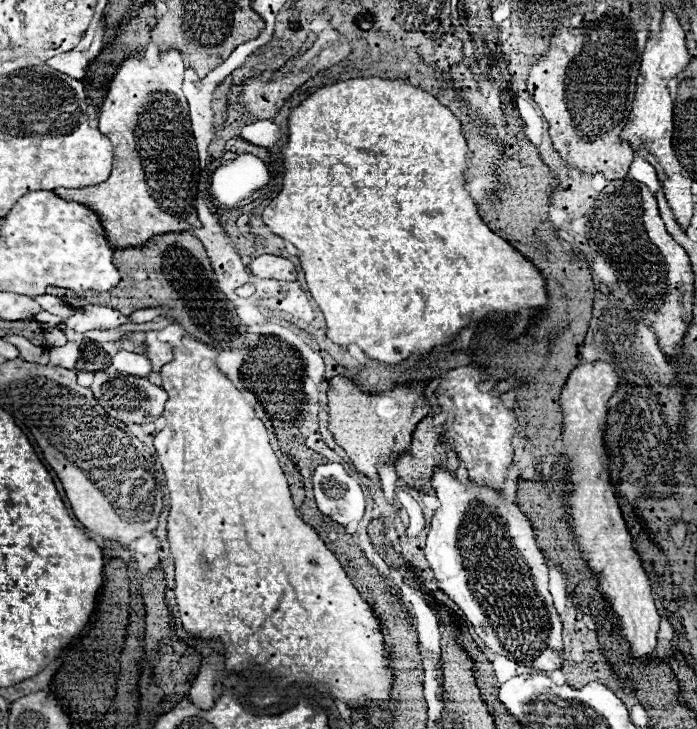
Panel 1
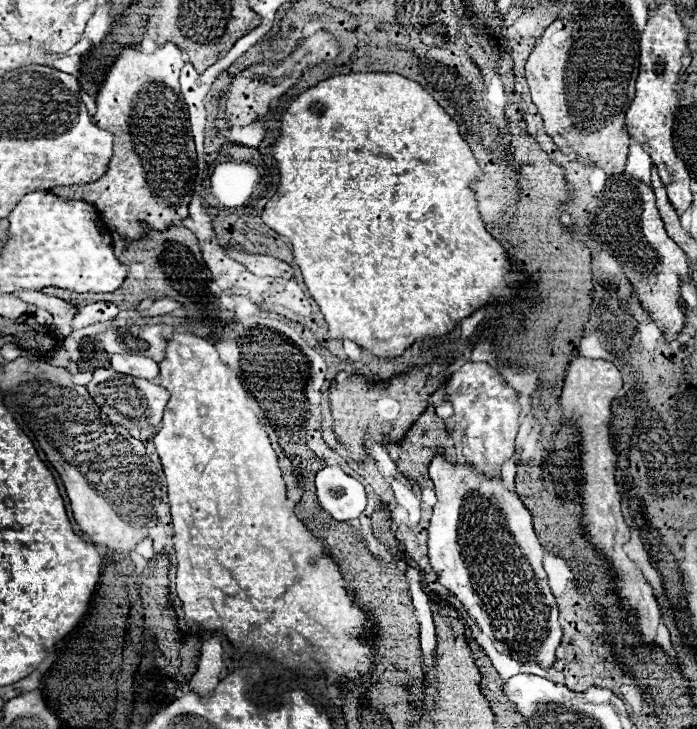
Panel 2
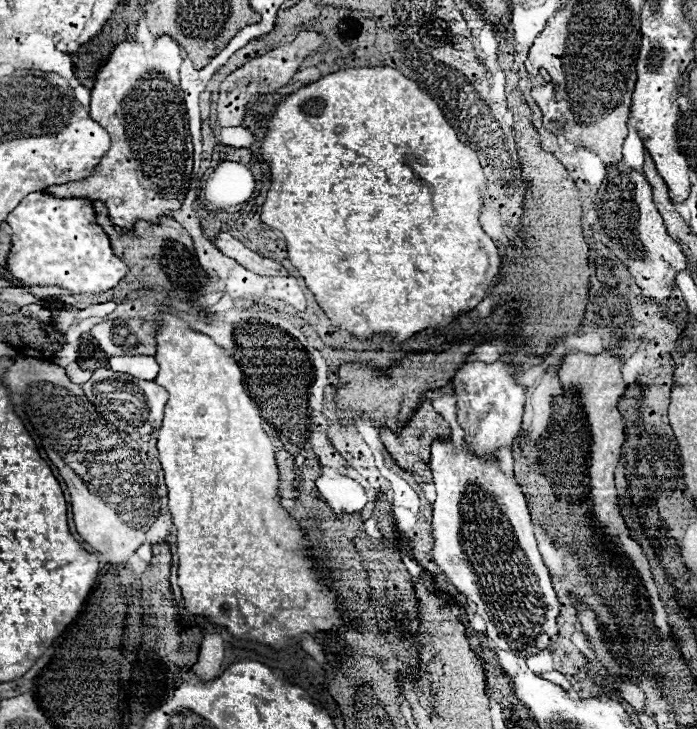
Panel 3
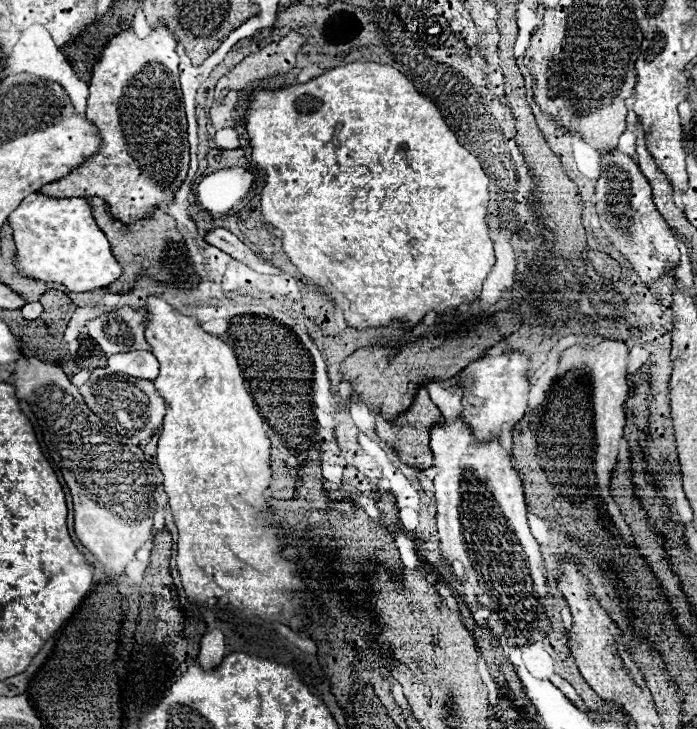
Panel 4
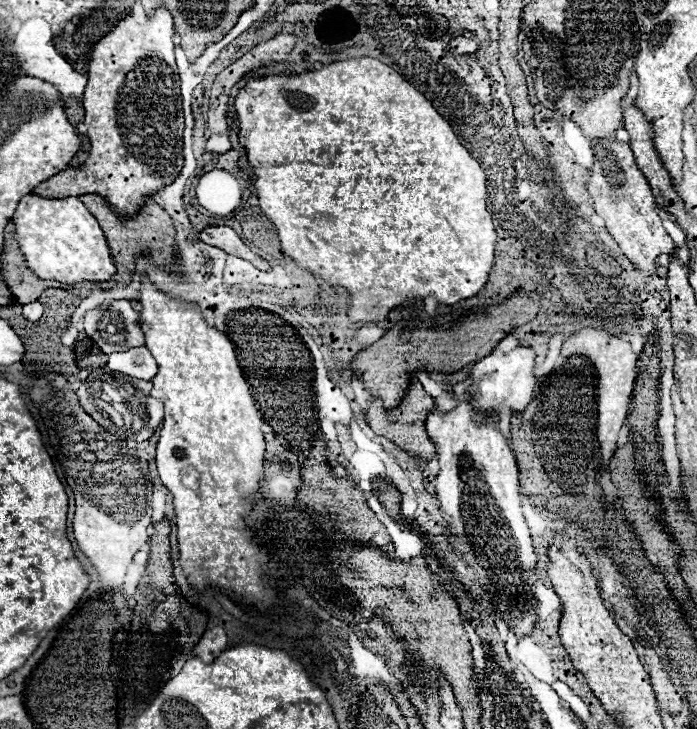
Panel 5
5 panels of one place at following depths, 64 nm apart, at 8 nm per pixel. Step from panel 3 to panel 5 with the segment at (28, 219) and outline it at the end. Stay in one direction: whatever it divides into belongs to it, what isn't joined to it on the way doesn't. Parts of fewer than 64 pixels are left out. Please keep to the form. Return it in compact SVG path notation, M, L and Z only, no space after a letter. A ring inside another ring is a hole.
M26 194L20 200L12 222L16 224L16 240L26 256L28 268L42 280L58 280L66 284L84 280L102 282L110 280L116 272L100 224L76 196L42 198Z

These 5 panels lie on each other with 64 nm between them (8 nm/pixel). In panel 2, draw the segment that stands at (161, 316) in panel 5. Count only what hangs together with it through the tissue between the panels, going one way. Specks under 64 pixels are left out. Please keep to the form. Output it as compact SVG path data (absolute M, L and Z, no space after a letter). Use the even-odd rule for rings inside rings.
M174 332L172 338L166 342L164 350L164 360L160 362L160 386L164 386L170 392L170 400L164 410L162 418L162 428L154 436L154 444L158 450L158 456L164 466L166 474L166 484L168 484L168 500L170 500L170 510L172 510L172 528L174 528L174 548L176 548L176 560L178 560L178 572L176 572L176 590L182 600L184 616L188 626L200 626L204 632L224 632L230 642L236 642L234 646L238 648L238 656L242 652L258 652L266 654L268 658L274 658L280 662L284 668L302 672L302 674L312 674L320 676L326 674L328 670L336 674L340 684L348 684L360 674L370 674L372 672L372 650L360 642L360 638L370 638L370 626L372 620L366 616L366 612L354 604L352 596L346 590L346 584L342 580L342 574L338 572L338 564L332 562L330 556L324 554L322 544L310 534L310 530L294 516L292 508L288 508L286 502L286 486L282 482L282 472L278 468L278 458L272 450L270 438L262 430L258 421L260 406L250 393L242 387L236 372L228 368L218 352L216 346L208 338L200 338L190 332Z

